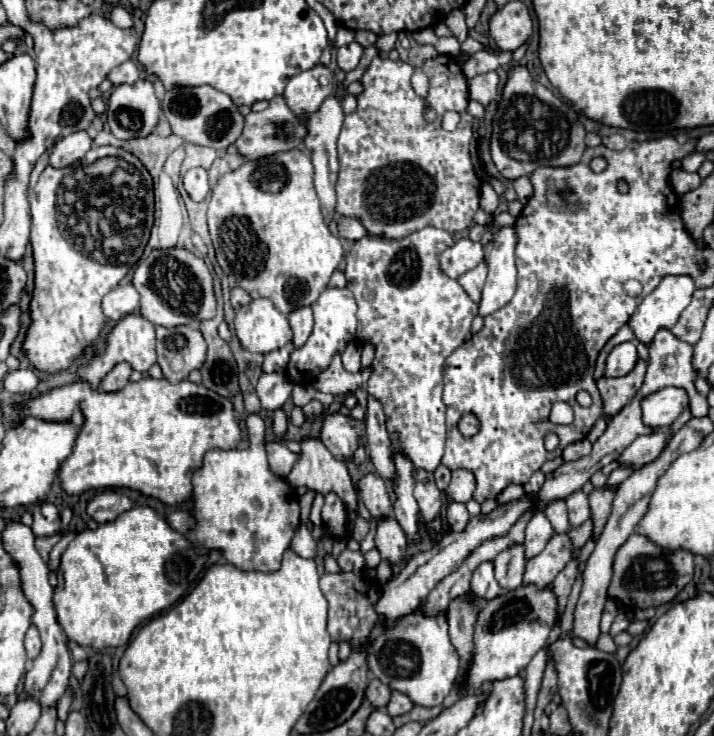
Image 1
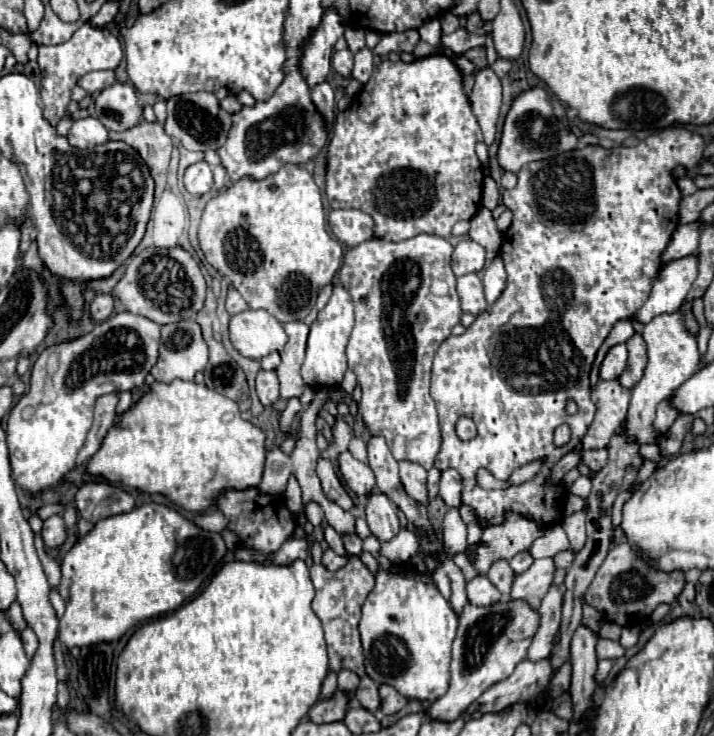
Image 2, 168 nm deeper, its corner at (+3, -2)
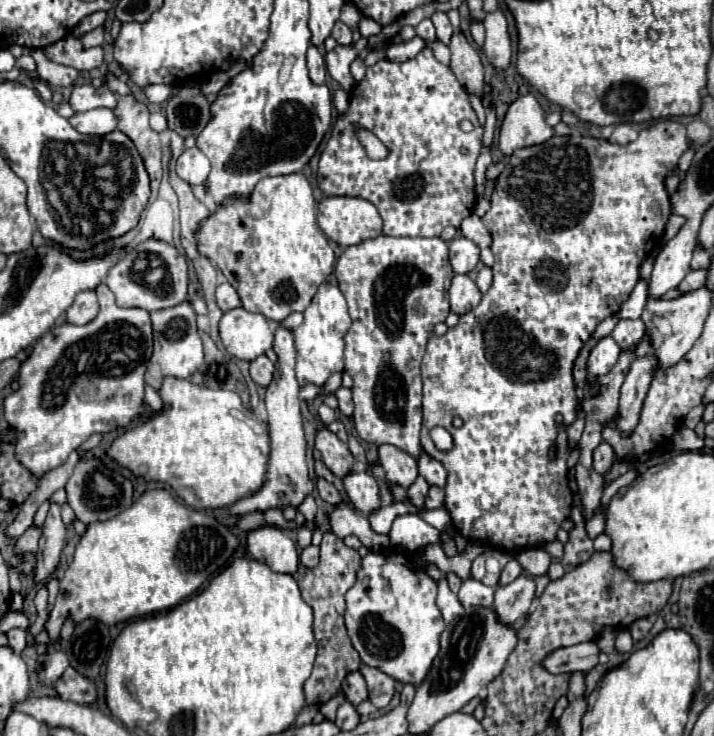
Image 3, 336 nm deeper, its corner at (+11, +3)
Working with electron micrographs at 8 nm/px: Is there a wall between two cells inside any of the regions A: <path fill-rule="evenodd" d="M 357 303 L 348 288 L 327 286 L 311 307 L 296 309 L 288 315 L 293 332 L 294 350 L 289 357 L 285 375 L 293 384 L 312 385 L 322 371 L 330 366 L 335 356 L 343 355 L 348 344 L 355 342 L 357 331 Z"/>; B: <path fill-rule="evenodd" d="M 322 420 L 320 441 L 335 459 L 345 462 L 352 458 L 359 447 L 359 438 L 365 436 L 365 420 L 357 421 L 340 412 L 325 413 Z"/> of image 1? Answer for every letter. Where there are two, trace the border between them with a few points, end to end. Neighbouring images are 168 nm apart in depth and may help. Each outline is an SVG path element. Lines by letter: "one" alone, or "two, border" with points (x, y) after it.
A: two, border (311, 307), (312, 319), (314, 321), (312, 330), (309, 337), (296, 350)
B: one

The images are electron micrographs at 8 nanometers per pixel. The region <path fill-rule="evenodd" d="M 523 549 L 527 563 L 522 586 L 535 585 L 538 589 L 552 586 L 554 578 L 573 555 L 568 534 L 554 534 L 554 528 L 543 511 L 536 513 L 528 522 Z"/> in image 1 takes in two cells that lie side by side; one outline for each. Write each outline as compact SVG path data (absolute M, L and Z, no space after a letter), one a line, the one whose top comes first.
M543 511L536 513L536 516L528 522L525 530L525 538L523 542L524 555L527 560L533 559L546 548L550 538L554 534L554 528Z
M553 534L546 548L527 560L522 586L535 585L538 589L552 586L554 578L570 562L572 555L572 542L568 534Z

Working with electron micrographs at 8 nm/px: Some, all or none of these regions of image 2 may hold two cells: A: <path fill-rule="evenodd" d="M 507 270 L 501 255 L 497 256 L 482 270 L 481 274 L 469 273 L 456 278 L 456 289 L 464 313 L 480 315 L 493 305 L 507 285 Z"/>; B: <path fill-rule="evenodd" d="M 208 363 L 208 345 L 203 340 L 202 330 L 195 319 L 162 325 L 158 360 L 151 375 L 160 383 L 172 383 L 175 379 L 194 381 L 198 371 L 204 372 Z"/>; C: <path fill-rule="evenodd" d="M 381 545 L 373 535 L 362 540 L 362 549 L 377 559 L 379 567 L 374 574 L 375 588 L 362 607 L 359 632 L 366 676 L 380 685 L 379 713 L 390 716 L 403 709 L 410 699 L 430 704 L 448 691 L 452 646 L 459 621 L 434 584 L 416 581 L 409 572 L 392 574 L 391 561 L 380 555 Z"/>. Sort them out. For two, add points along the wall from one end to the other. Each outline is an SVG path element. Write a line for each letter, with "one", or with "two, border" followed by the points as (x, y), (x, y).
A: two, border (481, 274), (483, 295), (488, 305)
B: one
C: two, border (380, 685), (388, 684), (392, 686), (407, 700)

